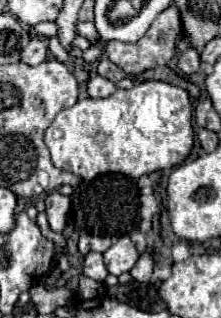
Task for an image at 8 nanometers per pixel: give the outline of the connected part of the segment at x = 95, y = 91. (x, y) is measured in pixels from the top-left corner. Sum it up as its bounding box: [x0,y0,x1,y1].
[87,76,117,98]

